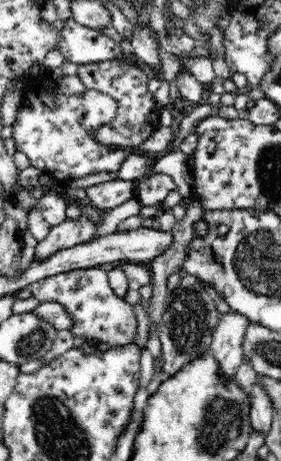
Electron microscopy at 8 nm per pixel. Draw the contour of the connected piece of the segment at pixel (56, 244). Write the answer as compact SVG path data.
M84 213L75 219L66 218L61 224L51 227L47 236L38 242L35 259L45 259L58 250L93 240L98 226L93 217Z

